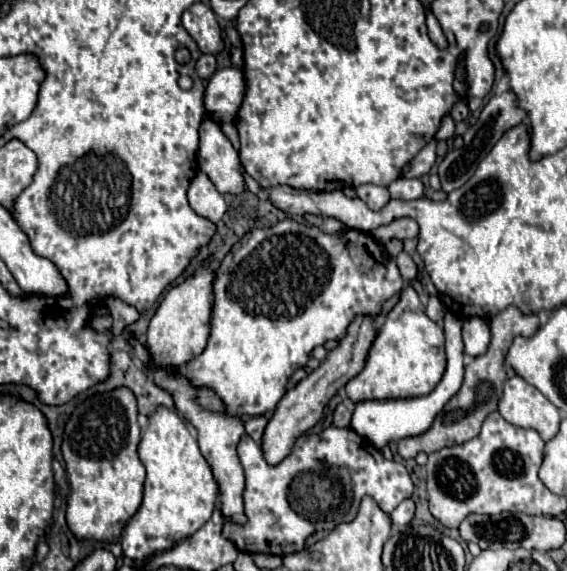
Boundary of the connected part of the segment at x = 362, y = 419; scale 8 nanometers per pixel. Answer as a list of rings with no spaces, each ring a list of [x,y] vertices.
[[[454,313],[444,315],[444,335],[446,335],[446,357],[448,357],[448,367],[444,371],[442,381],[436,385],[436,389],[430,395],[414,397],[414,399],[382,399],[382,401],[358,401],[352,423],[350,427],[360,435],[366,437],[374,447],[382,449],[394,439],[402,437],[412,437],[418,433],[424,433],[430,429],[434,417],[438,411],[446,405],[446,401],[460,389],[462,377],[464,377],[464,343],[462,343],[462,319],[456,317]]]

